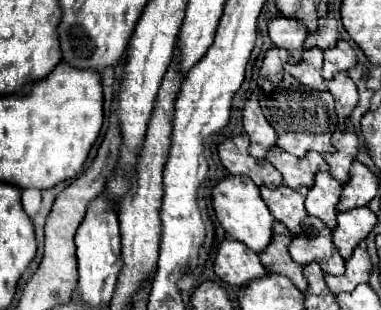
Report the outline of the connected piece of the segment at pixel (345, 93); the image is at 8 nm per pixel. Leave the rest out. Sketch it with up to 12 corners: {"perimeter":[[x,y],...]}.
{"perimeter":[[346,73],[326,83],[336,101],[340,127],[358,103],[356,85]]}

